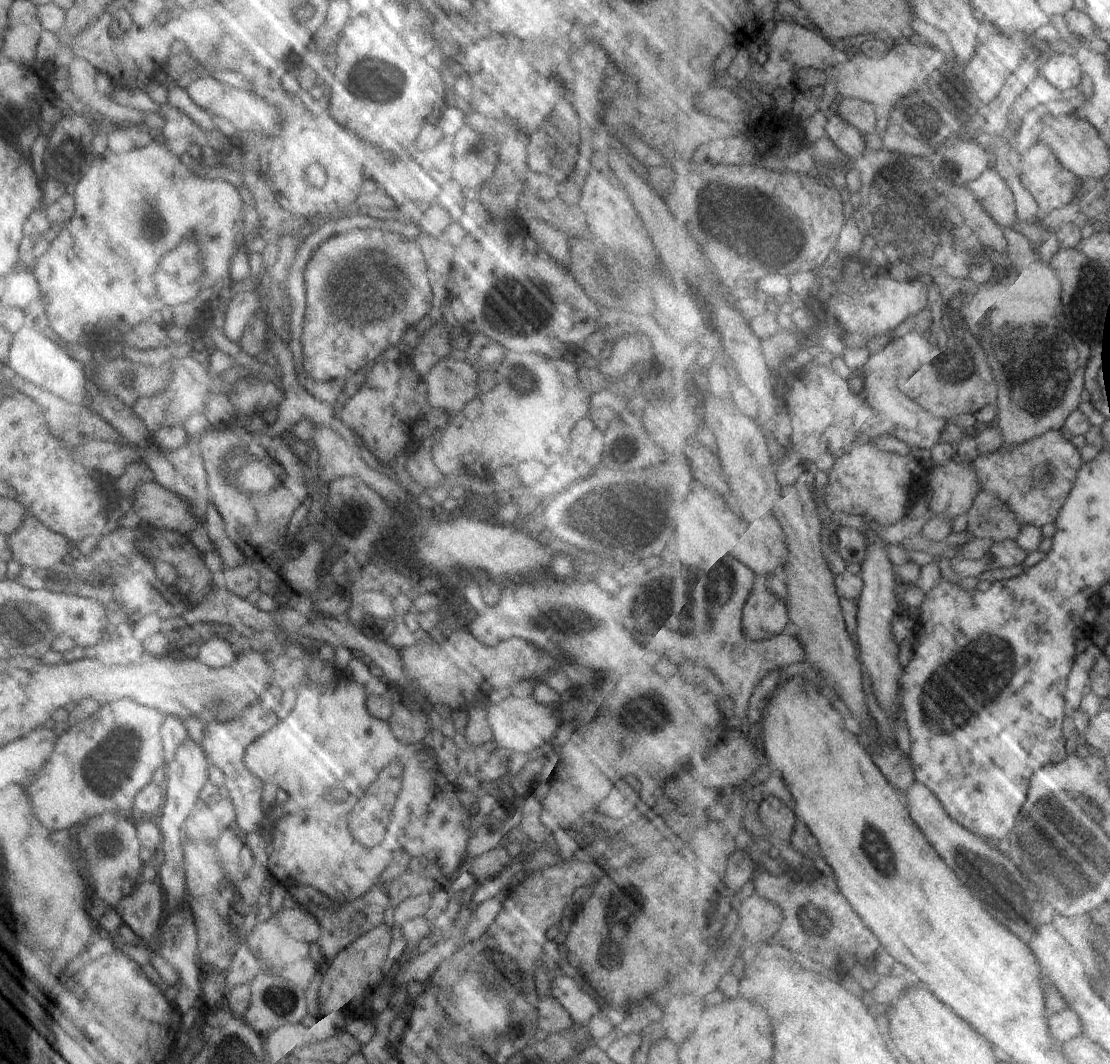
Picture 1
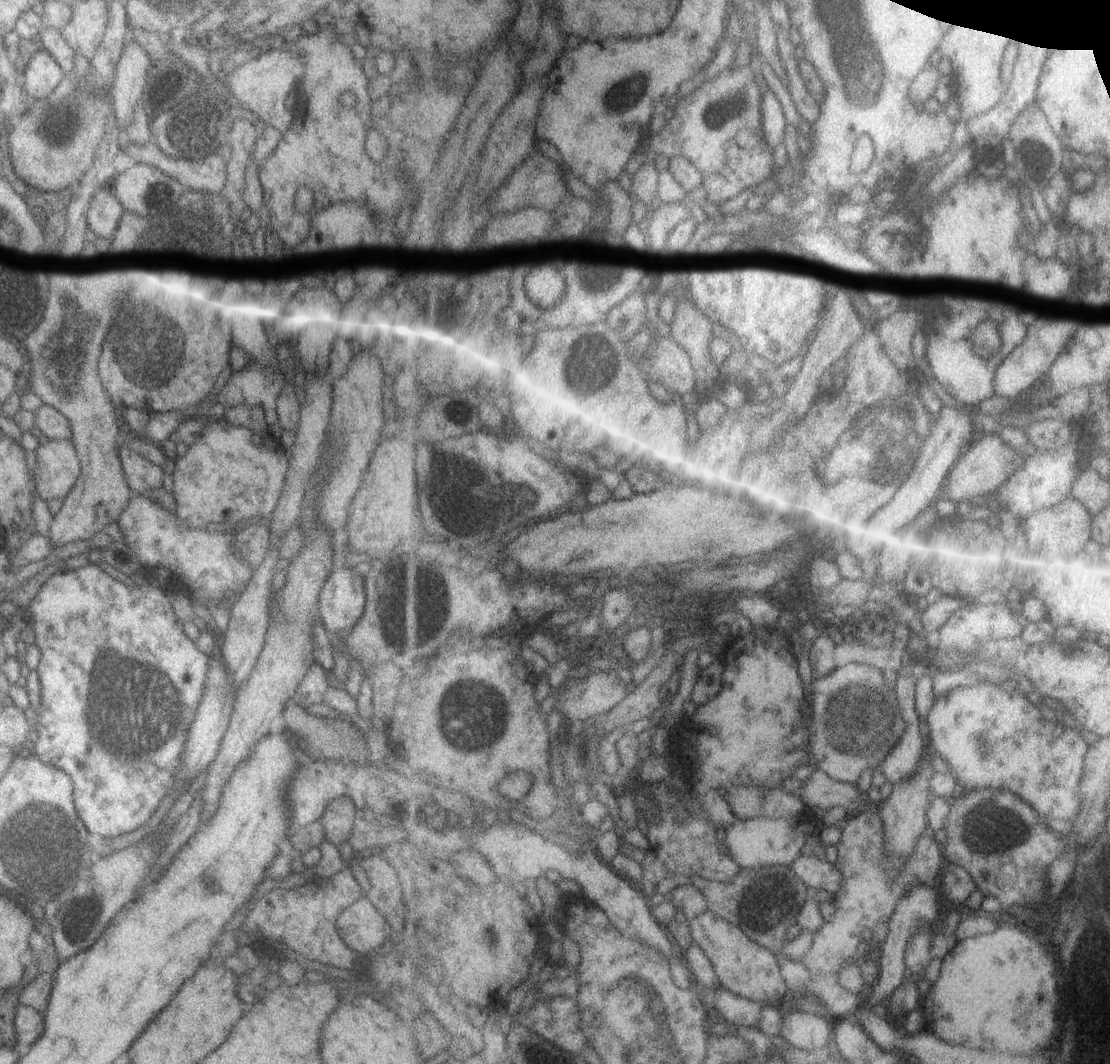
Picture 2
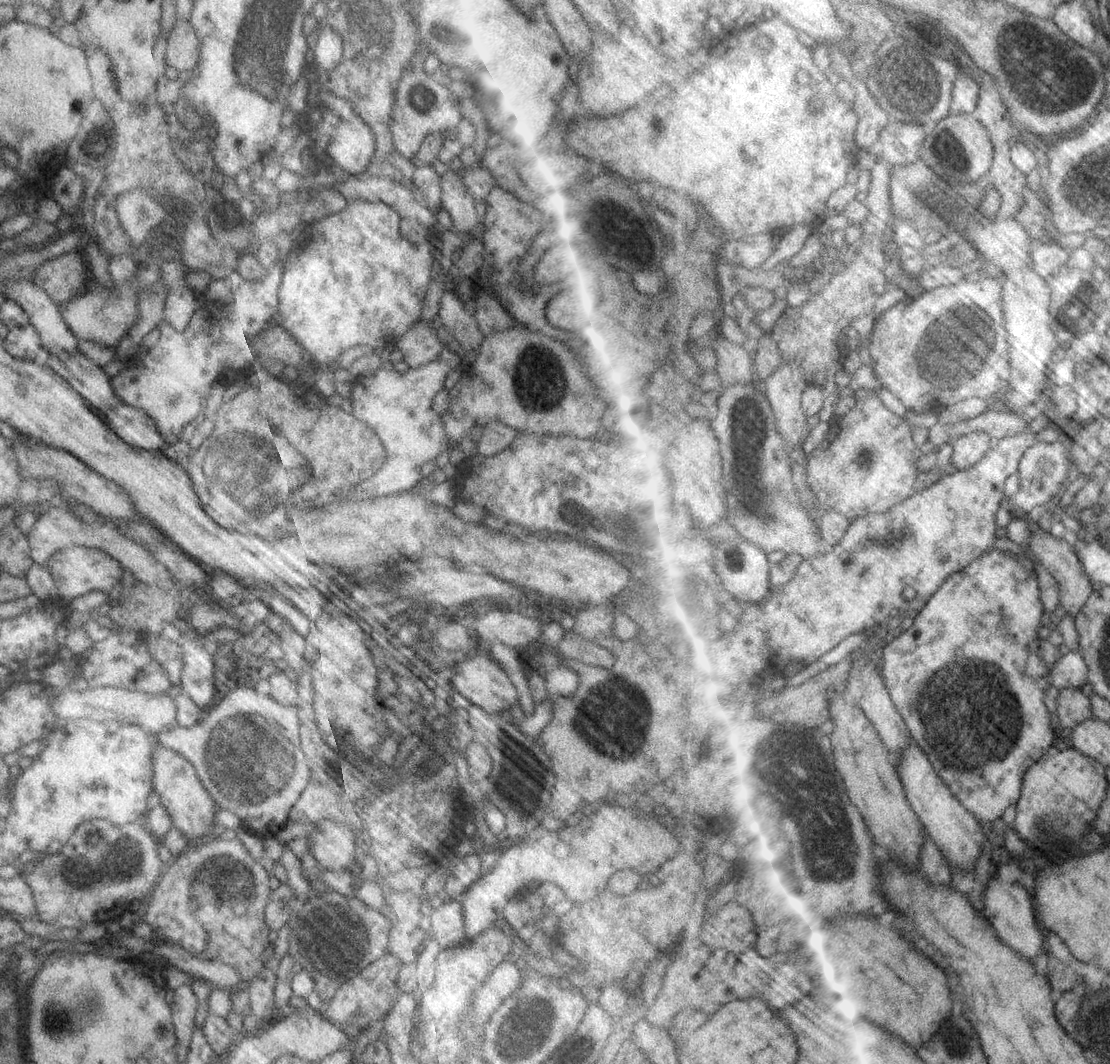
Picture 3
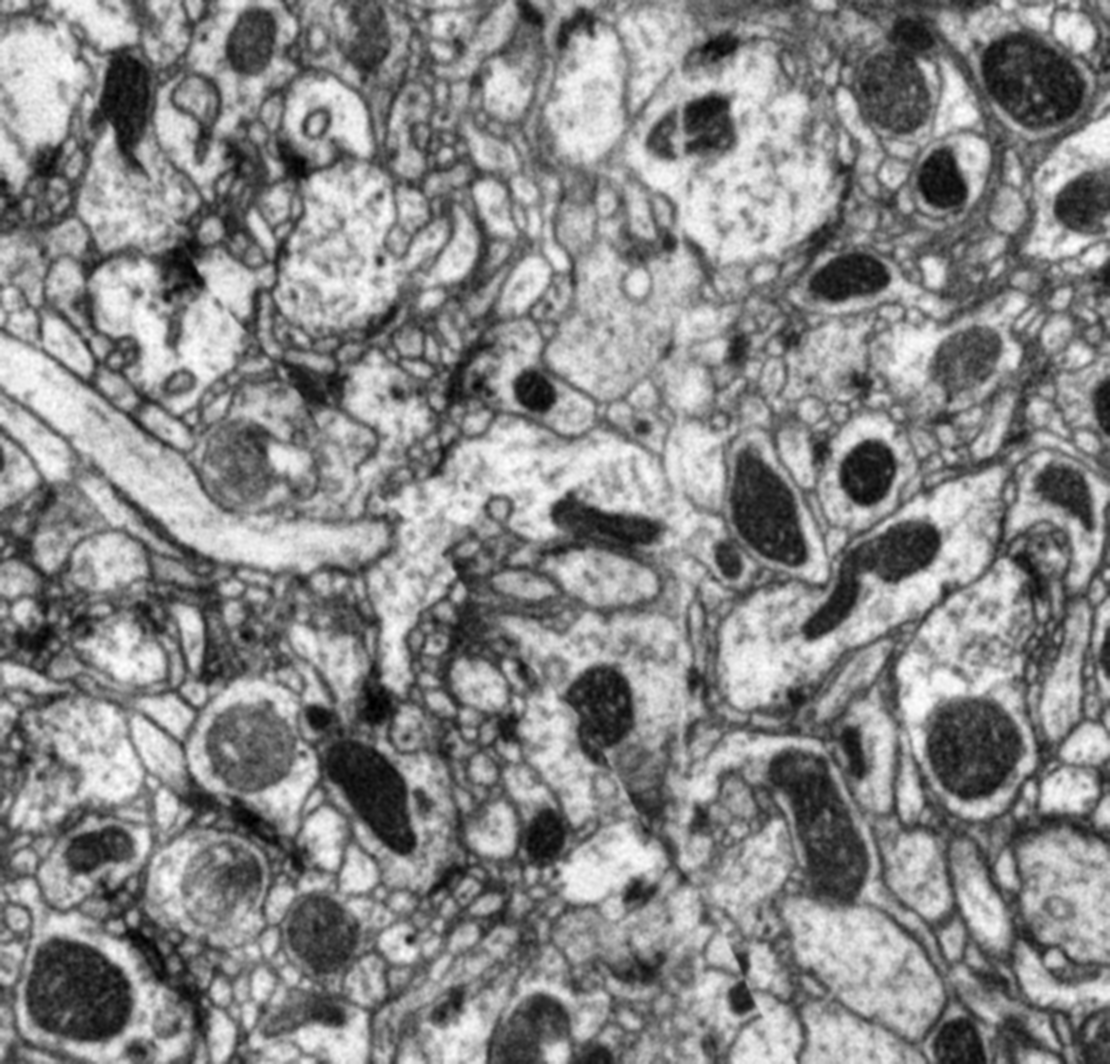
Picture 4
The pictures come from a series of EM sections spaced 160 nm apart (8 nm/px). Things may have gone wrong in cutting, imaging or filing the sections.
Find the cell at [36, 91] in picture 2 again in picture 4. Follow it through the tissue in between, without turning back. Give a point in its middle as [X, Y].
[1075, 30]

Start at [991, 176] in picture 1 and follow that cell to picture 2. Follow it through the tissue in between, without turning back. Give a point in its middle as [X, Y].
[102, 212]

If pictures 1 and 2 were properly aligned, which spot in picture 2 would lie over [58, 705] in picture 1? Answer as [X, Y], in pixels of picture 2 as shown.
[1031, 682]

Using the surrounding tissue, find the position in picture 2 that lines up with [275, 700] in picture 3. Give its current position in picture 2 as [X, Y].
[832, 665]

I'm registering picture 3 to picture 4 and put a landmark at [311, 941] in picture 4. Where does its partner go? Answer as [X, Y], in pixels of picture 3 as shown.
[311, 954]

